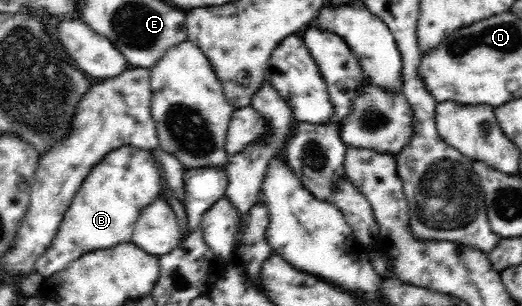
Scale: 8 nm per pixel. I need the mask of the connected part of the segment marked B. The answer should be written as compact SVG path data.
M124 145L108 152L82 181L50 248L36 262L35 272L50 276L68 268L70 262L84 254L130 243L140 214L160 198L163 181L163 173L152 159L151 151Z

